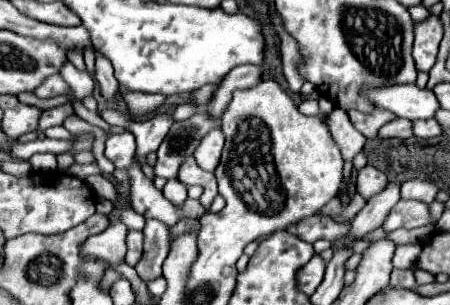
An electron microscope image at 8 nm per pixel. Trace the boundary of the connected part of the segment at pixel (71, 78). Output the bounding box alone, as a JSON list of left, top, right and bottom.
[60,61,94,101]

